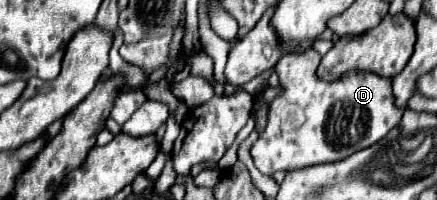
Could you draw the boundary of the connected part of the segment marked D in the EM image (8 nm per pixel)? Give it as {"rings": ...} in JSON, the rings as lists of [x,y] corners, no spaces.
{"rings":[[[309,49],[303,55],[293,55],[293,57],[287,55],[275,65],[275,73],[279,75],[281,93],[269,103],[267,127],[263,129],[263,133],[259,133],[259,139],[251,147],[253,163],[263,175],[273,175],[275,171],[281,171],[281,169],[289,171],[297,167],[341,161],[381,141],[393,127],[399,125],[403,117],[403,109],[395,105],[391,79],[353,69],[341,75],[341,79],[337,81],[321,81],[317,77],[319,63],[321,63],[321,55],[315,49]]]}

